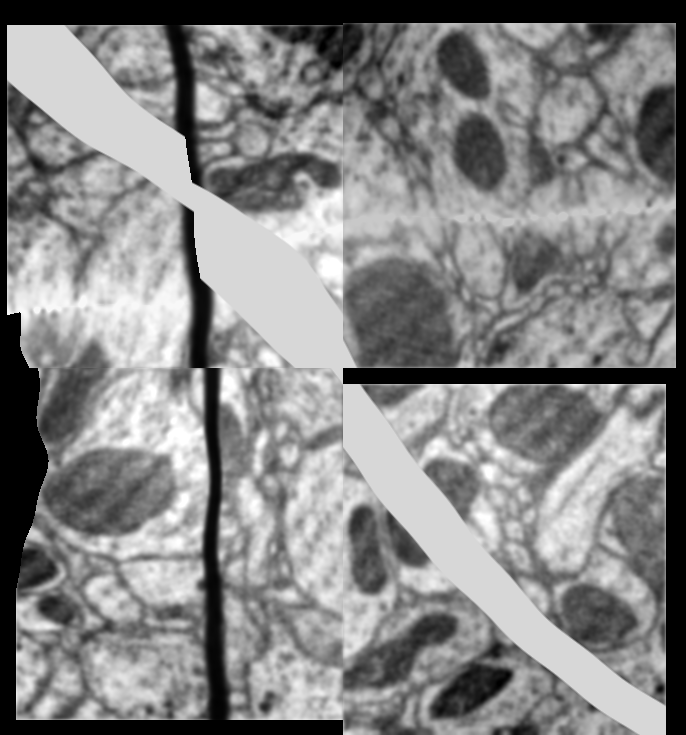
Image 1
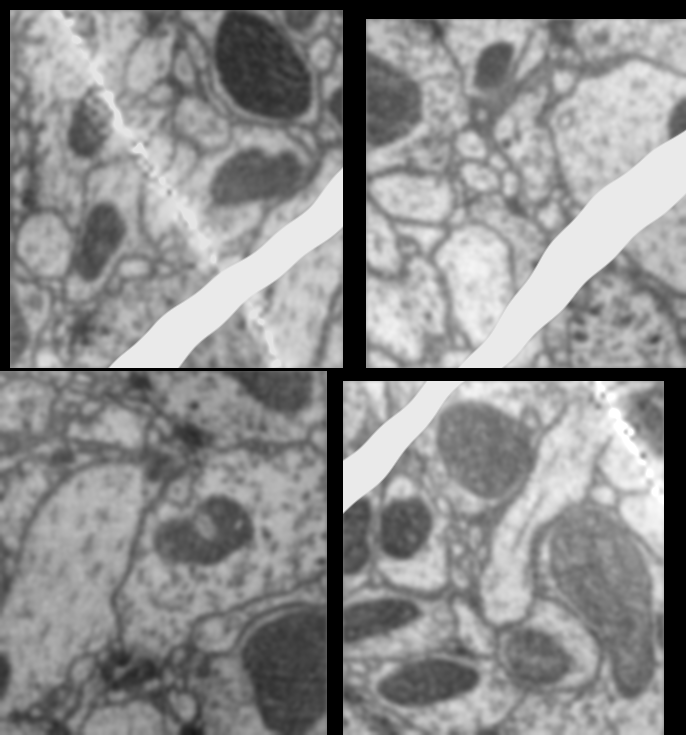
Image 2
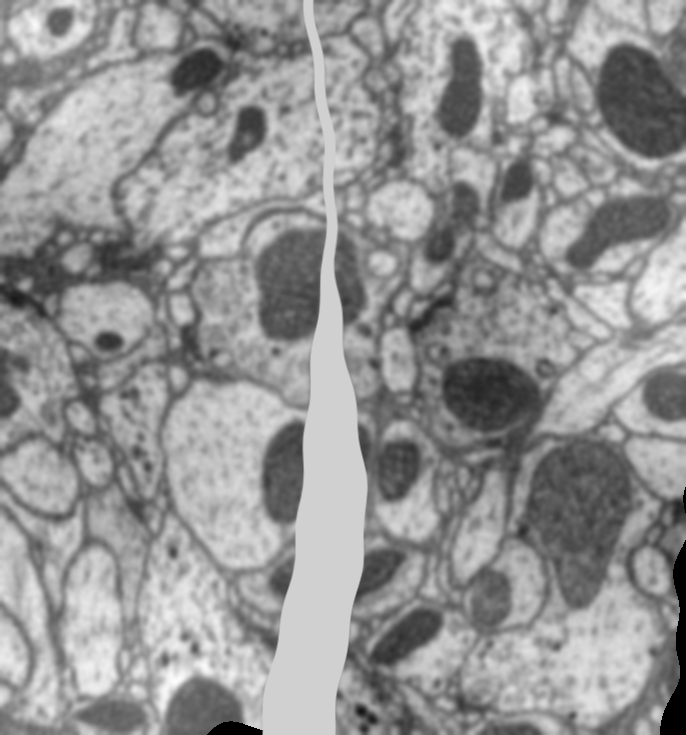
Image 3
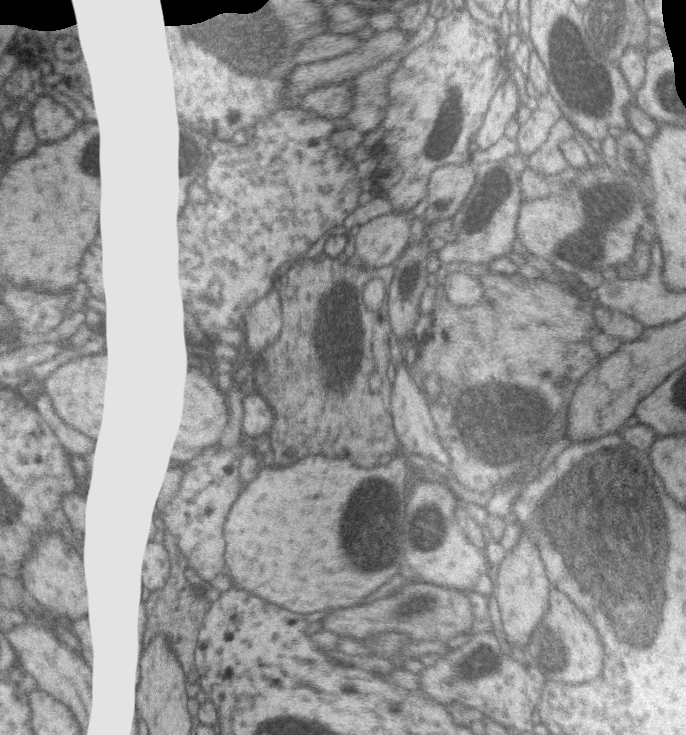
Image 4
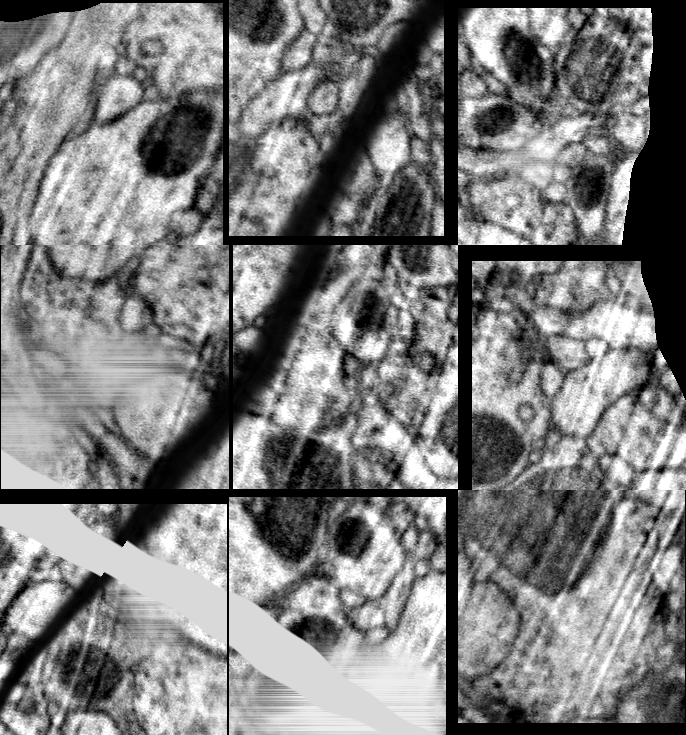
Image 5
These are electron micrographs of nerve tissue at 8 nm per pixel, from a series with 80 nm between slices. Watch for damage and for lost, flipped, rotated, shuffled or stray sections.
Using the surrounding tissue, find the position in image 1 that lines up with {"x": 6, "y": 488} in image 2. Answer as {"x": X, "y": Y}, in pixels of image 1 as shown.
{"x": 77, "y": 180}

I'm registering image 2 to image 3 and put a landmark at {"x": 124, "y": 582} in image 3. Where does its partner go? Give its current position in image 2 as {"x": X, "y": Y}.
{"x": 516, "y": 262}

